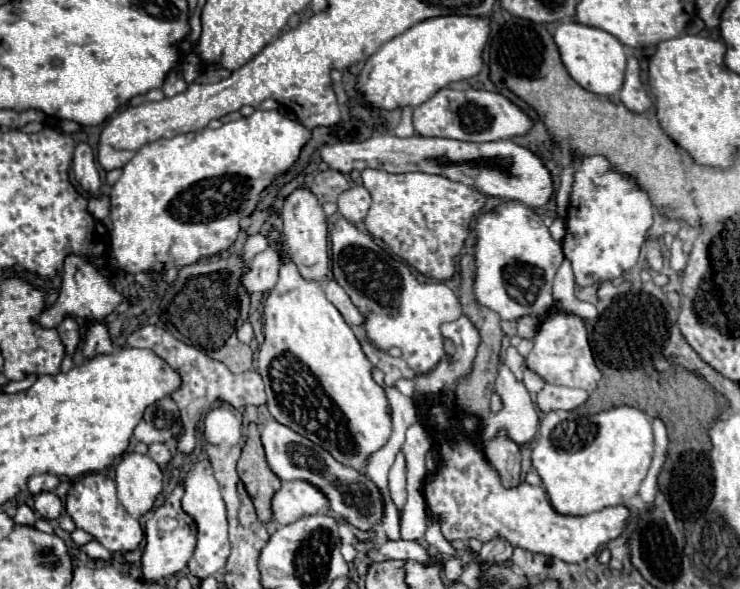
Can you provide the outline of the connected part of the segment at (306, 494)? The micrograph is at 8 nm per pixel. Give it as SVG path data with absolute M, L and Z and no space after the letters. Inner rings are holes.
M286 481L272 497L272 519L290 525L300 517L324 511L328 499L306 481Z

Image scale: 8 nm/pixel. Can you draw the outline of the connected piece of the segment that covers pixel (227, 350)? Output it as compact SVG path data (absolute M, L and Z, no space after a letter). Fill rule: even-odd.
M230 335L228 341L214 353L218 361L222 361L230 371L248 371L252 367L252 349Z

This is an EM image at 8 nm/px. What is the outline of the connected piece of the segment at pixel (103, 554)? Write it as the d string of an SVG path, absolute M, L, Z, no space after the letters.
M92 541L92 543L84 545L82 551L86 551L92 559L104 559L104 561L110 561L110 557L112 557L112 553L110 553L108 549L104 549L98 541Z

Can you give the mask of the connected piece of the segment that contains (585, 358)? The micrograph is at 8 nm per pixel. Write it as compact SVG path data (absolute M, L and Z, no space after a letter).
M550 311L548 317L542 321L536 337L534 347L526 357L526 365L538 373L546 383L552 385L564 385L564 387L578 387L588 393L592 393L600 381L600 371L594 363L590 345L588 345L588 333L584 327L584 321L576 315L564 313L564 311Z

